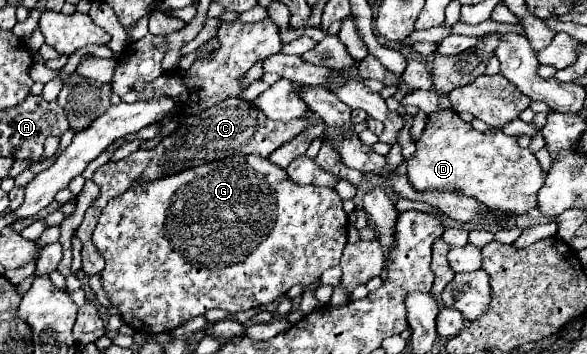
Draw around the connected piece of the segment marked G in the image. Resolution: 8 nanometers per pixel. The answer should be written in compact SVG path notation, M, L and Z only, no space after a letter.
M232 155L220 161L210 161L200 167L192 167L186 171L180 171L176 175L160 177L156 181L138 181L128 191L124 191L120 197L114 197L102 211L98 225L92 233L92 241L98 247L100 255L106 259L106 267L100 273L102 289L106 291L110 303L118 309L122 321L136 333L144 335L158 335L158 333L170 333L176 327L180 327L184 321L202 315L210 309L226 309L230 313L236 311L248 311L252 307L268 305L276 301L278 297L286 295L294 285L300 285L308 289L310 285L318 283L320 275L336 267L340 263L340 255L344 245L348 243L348 215L342 209L342 199L334 189L328 187L316 187L316 185L296 185L284 169L270 163L264 157L258 155Z

